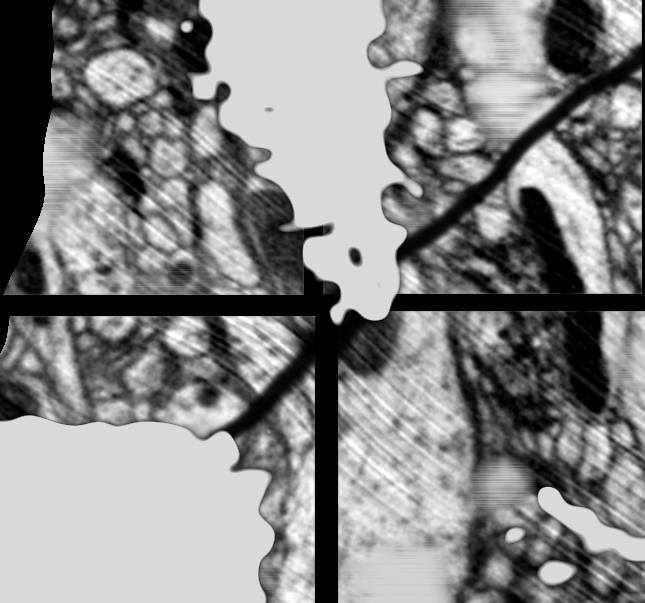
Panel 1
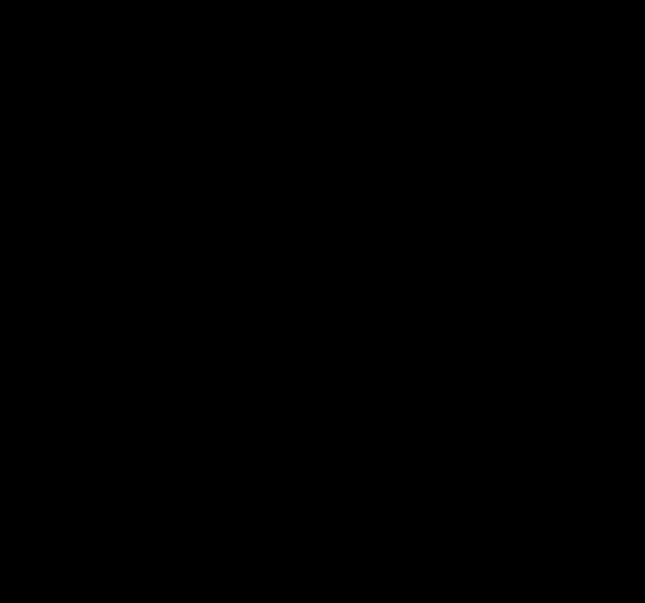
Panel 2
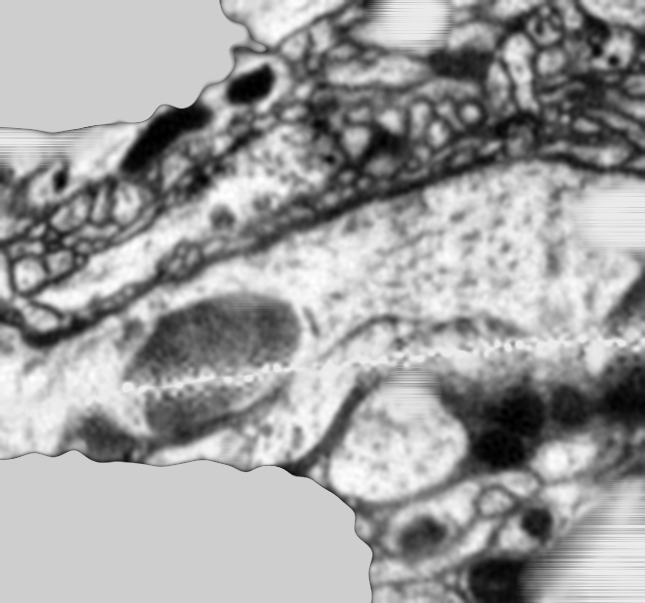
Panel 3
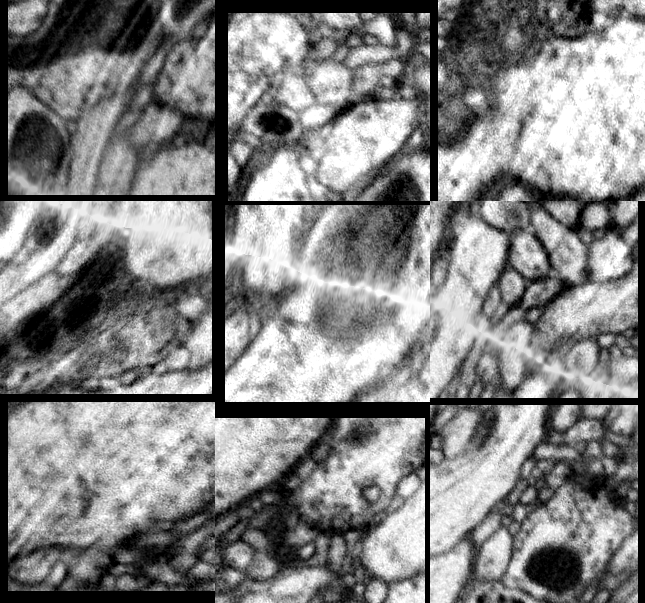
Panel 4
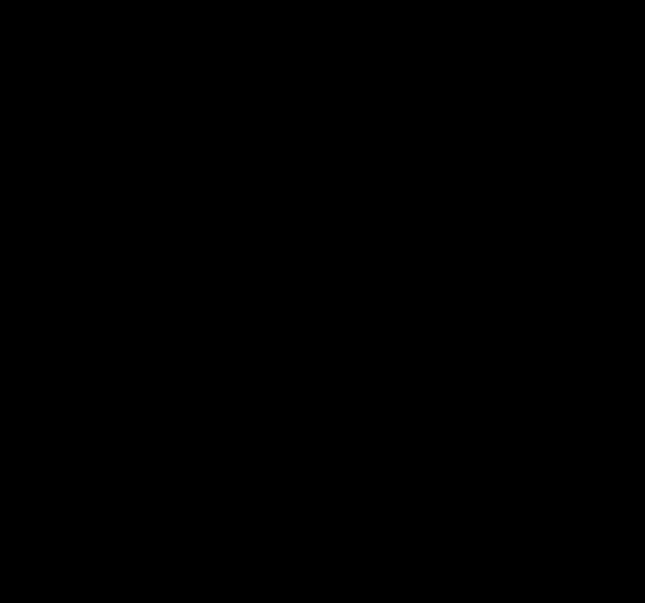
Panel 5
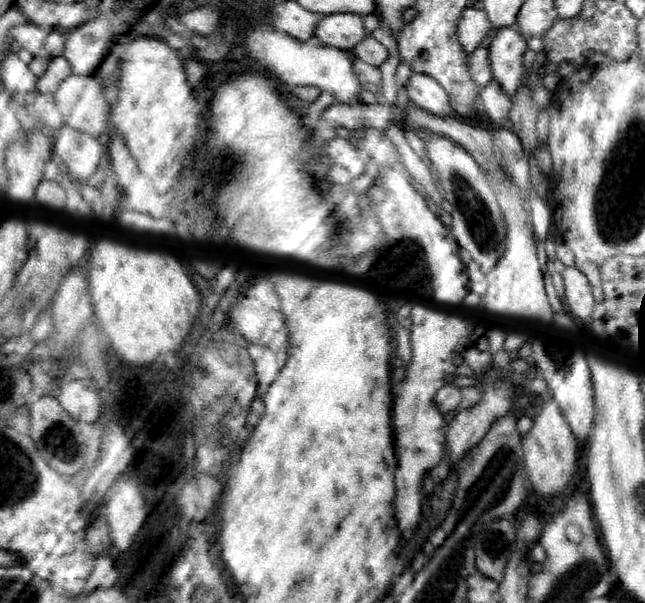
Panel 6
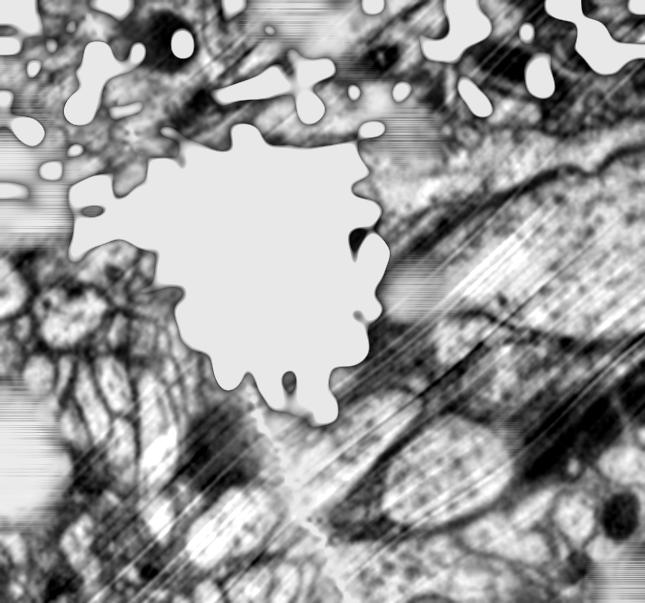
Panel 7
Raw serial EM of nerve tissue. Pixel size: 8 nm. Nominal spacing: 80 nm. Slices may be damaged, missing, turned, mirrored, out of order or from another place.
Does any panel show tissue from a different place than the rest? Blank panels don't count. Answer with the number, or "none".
none

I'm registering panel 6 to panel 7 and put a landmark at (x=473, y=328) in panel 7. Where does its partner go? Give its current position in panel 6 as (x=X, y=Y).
(x=277, y=348)

